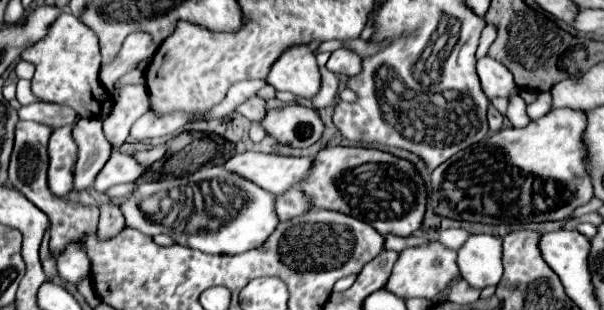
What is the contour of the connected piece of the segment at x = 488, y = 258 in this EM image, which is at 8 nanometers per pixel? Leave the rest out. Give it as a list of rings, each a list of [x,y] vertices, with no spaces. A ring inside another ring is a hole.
[[[473,234],[457,250],[457,266],[463,278],[477,288],[497,284],[501,280],[501,238],[489,234]]]

